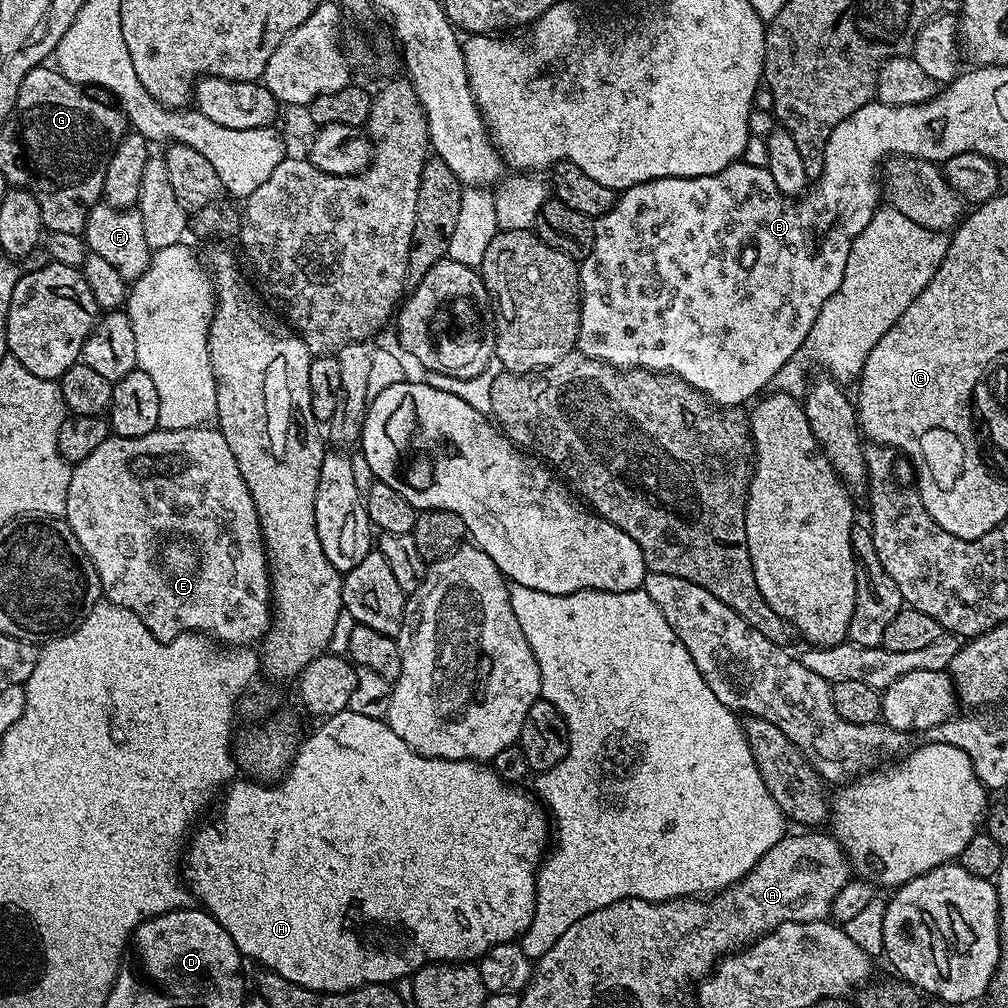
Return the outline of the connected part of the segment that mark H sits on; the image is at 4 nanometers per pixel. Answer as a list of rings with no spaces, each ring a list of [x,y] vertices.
[[[345,710],[327,717],[321,724],[324,725],[317,732],[310,733],[305,740],[303,737],[302,743],[297,747],[296,755],[292,757],[292,762],[288,765],[287,773],[279,777],[275,782],[257,782],[252,778],[233,779],[223,793],[223,795],[225,794],[224,809],[221,810],[220,817],[213,824],[206,825],[197,836],[195,833],[191,837],[190,847],[186,852],[186,863],[182,868],[183,879],[190,885],[195,899],[197,896],[201,900],[199,903],[202,905],[203,911],[210,913],[230,934],[230,938],[240,952],[241,957],[248,959],[249,956],[252,960],[261,960],[264,963],[263,967],[267,971],[276,972],[282,978],[286,978],[303,988],[309,988],[312,992],[346,993],[370,984],[391,985],[395,981],[411,977],[419,968],[433,962],[476,962],[494,946],[519,941],[534,918],[534,910],[536,909],[536,869],[540,867],[546,855],[546,849],[550,844],[550,816],[542,807],[539,799],[531,791],[528,791],[529,793],[523,792],[523,787],[504,783],[504,780],[498,778],[498,774],[491,766],[479,760],[443,760],[442,758],[418,754],[413,748],[406,746],[406,742],[402,742],[402,738],[398,738],[398,734],[394,734],[394,730],[390,730],[390,726],[384,720],[366,718],[366,714],[354,714]]]

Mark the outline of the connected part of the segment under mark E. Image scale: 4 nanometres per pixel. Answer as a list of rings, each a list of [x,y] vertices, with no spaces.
[[[219,427],[160,428],[138,438],[109,435],[108,439],[102,442],[102,446],[94,450],[94,454],[82,458],[73,467],[70,486],[66,490],[63,519],[68,521],[70,530],[74,530],[74,538],[82,542],[82,550],[86,550],[90,562],[94,562],[103,599],[109,604],[117,604],[138,614],[150,634],[167,642],[178,638],[183,632],[198,632],[211,636],[224,646],[252,646],[263,641],[272,624],[272,584],[268,581],[268,555],[264,549],[262,526],[258,522],[254,498],[250,498],[250,490],[242,479],[242,470],[238,470],[238,462]]]

